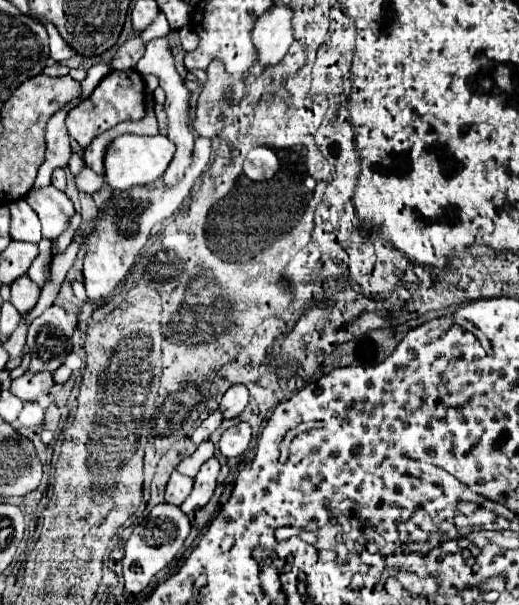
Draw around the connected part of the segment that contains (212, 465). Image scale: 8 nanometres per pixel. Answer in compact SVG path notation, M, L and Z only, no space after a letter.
M211 458L211 460L207 460L201 466L199 474L195 476L195 484L193 484L191 494L179 506L185 514L203 508L211 500L211 496L215 492L215 486L217 486L217 474L219 474L219 462L217 462L217 458Z

